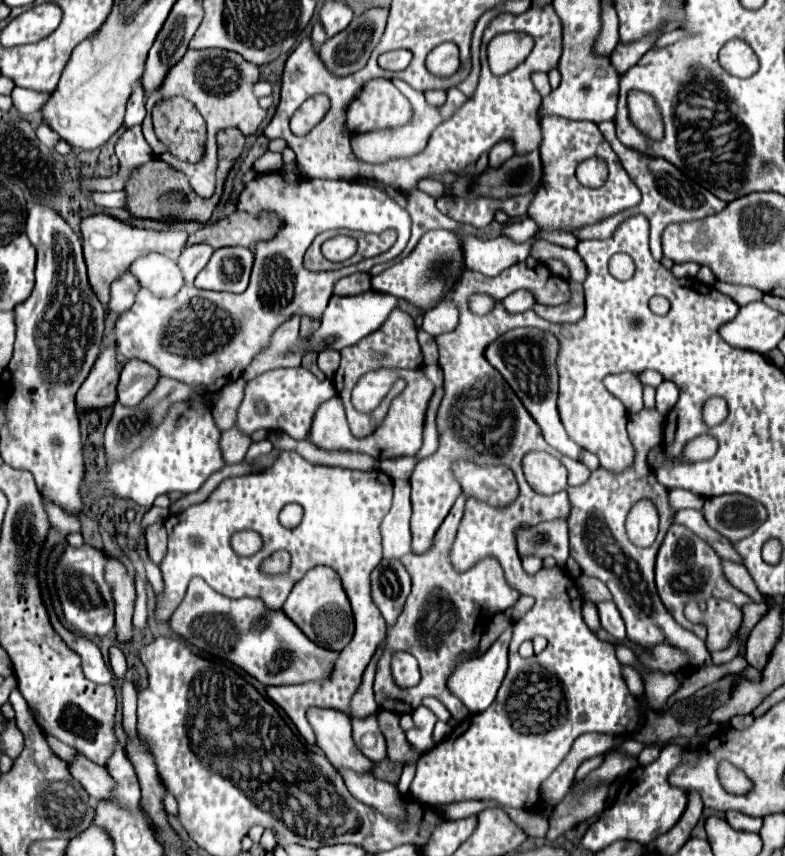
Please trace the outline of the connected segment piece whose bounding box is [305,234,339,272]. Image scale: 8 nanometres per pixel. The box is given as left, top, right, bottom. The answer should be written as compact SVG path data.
M319 234L319 236L313 240L313 244L309 246L309 250L307 250L307 254L305 254L305 268L313 270L313 272L319 272L319 270L337 270L337 268L339 268L339 264L327 262L327 260L323 258L323 254L319 252L319 248L321 248L321 244L323 244L325 240L327 240L327 238L325 238L323 234Z

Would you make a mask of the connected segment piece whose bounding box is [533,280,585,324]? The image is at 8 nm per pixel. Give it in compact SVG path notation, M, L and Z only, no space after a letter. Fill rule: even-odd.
M569 280L571 286L571 300L567 304L561 306L541 306L535 304L533 312L541 318L545 318L547 322L553 324L575 324L577 320L583 318L585 314L585 300L583 300L583 286L575 284Z

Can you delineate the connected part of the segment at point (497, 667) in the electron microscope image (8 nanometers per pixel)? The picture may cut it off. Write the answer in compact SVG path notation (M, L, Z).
M513 625L495 640L495 644L481 658L471 658L471 660L465 660L463 664L459 664L451 672L451 676L447 680L449 692L453 696L457 696L469 710L473 710L473 714L483 712L495 700L495 694L497 694L497 690L499 690L499 686L501 686L508 668L508 650L512 638L512 630Z

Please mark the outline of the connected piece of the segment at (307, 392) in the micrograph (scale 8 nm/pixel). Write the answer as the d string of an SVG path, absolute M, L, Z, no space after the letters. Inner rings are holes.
M303 366L267 370L261 376L257 376L255 380L245 384L245 398L243 398L241 406L237 408L235 426L243 434L253 434L255 430L263 428L263 430L281 430L281 432L287 432L295 440L303 440L303 438L309 438L315 410L336 393L337 390L335 390L332 379L318 380ZM259 390L267 390L269 412L265 416L257 414L257 410L255 410L257 398L263 398L263 392L259 392Z

